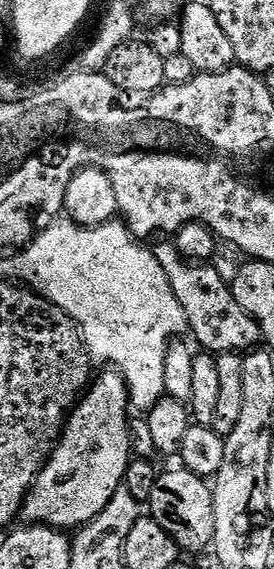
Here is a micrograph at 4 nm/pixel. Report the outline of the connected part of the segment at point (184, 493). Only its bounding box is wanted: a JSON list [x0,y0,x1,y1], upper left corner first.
[148,469,214,552]

